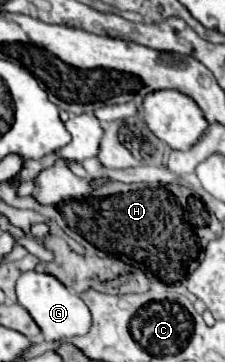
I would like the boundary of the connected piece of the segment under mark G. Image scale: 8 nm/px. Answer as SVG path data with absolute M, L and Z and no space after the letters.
M37 271L23 273L17 281L17 299L29 311L29 315L35 319L35 323L41 329L41 335L49 343L85 335L91 329L91 313L89 313L87 305L81 301L79 295L65 289L65 285L61 285L51 275L37 273Z

